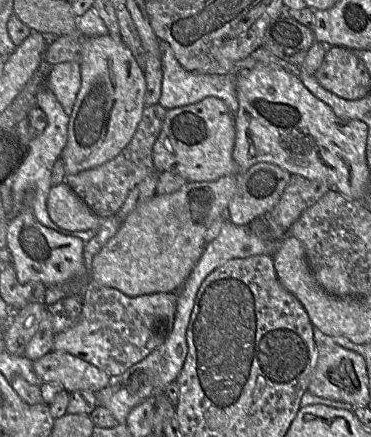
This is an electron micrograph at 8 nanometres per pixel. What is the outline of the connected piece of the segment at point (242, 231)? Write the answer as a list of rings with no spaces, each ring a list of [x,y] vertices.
[[[230,220],[226,221],[219,235],[213,241],[206,244],[201,257],[196,262],[185,282],[176,292],[177,301],[173,331],[185,332],[186,341],[186,329],[193,309],[195,296],[204,279],[212,271],[232,259],[247,258],[256,255],[273,256],[279,250],[282,241],[283,240],[262,238],[252,231],[250,225],[239,226],[233,224]]]

